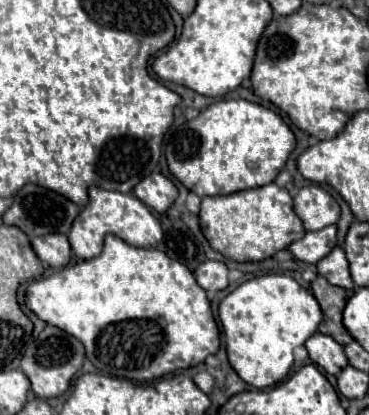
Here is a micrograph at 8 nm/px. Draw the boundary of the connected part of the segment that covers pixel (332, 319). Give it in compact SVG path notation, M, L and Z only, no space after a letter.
M321 275L311 283L311 291L323 309L323 323L319 325L319 331L331 335L341 345L349 345L353 337L343 325L343 309L349 295L353 295L353 291L335 287Z

